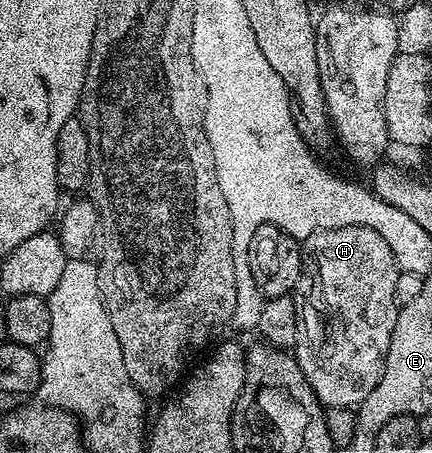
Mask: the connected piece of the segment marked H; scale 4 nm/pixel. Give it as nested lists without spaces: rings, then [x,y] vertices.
[[[340,227],[306,234],[300,244],[301,274],[305,296],[299,299],[299,338],[295,358],[309,388],[322,405],[356,408],[379,385],[385,358],[393,340],[395,281],[399,268],[391,247],[377,231],[366,227]]]

